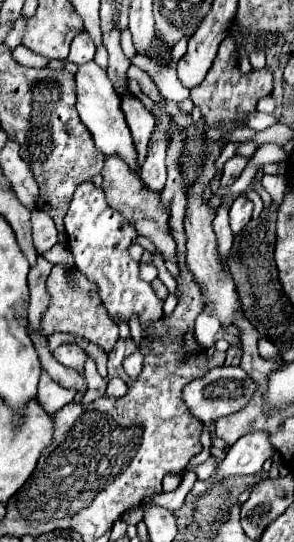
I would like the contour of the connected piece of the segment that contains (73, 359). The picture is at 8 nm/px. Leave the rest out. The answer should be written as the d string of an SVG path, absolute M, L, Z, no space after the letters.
M60 345L56 351L54 351L54 357L58 363L70 367L70 369L84 369L84 363L86 363L86 351L82 351L78 345Z

